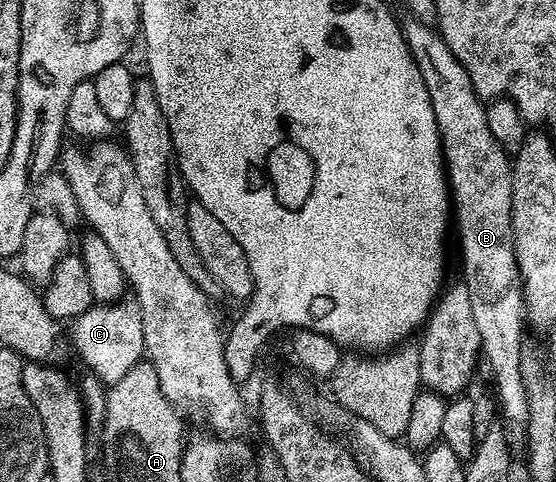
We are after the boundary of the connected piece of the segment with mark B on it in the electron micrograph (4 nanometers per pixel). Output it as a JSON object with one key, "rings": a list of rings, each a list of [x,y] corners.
{"rings":[[[410,16],[406,17],[405,20],[405,23],[400,23],[399,28],[405,34],[405,43],[411,52],[411,56],[415,60],[415,64],[419,68],[419,76],[423,76],[423,84],[427,84],[427,96],[431,96],[431,108],[435,108],[435,120],[437,121],[439,132],[441,133],[441,148],[451,191],[451,206],[455,211],[455,234],[457,230],[457,238],[461,241],[461,270],[465,273],[465,275],[463,275],[463,281],[467,288],[467,296],[471,296],[471,313],[475,315],[475,324],[479,327],[481,353],[484,361],[489,361],[489,366],[493,369],[493,378],[497,381],[495,398],[499,403],[500,417],[502,419],[505,417],[506,424],[504,423],[504,425],[507,427],[510,435],[520,435],[522,431],[524,431],[525,421],[529,419],[529,401],[525,395],[525,385],[523,384],[523,378],[521,376],[521,355],[523,353],[523,347],[521,347],[521,328],[523,326],[522,319],[525,320],[527,315],[525,313],[525,300],[521,296],[521,273],[517,267],[513,225],[511,224],[511,184],[513,183],[511,158],[510,155],[505,153],[505,149],[499,144],[499,140],[495,140],[495,136],[491,136],[491,127],[487,124],[487,112],[485,111],[486,103],[475,92],[475,88],[471,84],[471,76],[467,76],[467,68],[463,68],[463,64],[459,64],[459,60],[455,60],[455,52],[451,52],[451,48],[447,48],[447,44],[441,39],[440,33],[438,33],[434,27],[420,23]]]}

